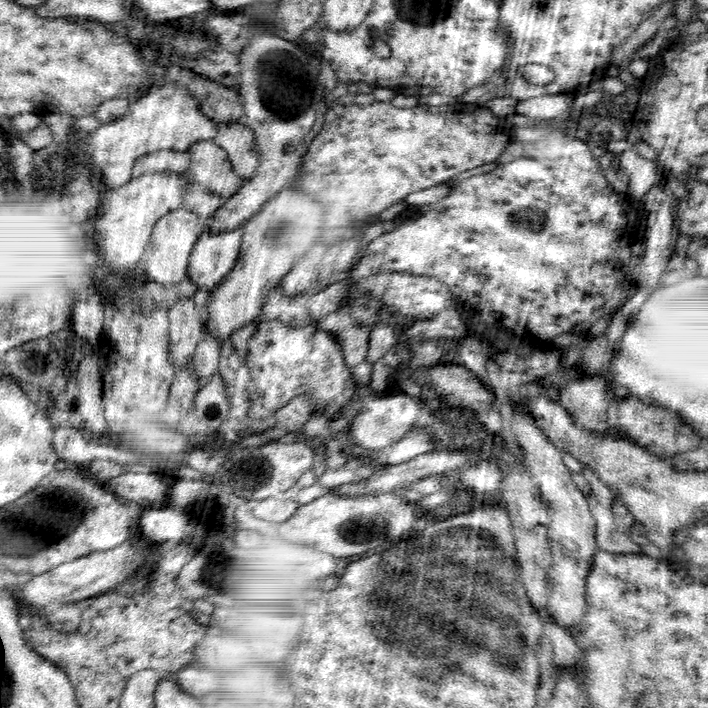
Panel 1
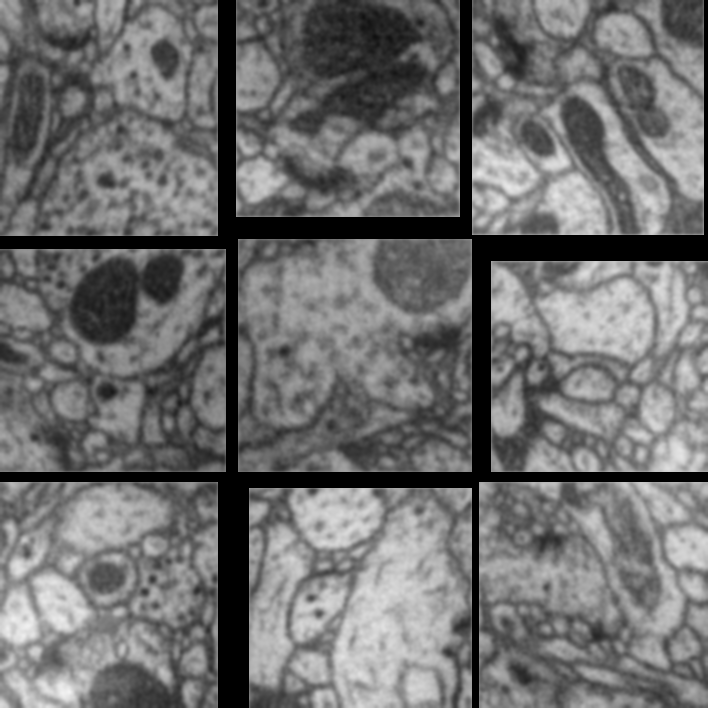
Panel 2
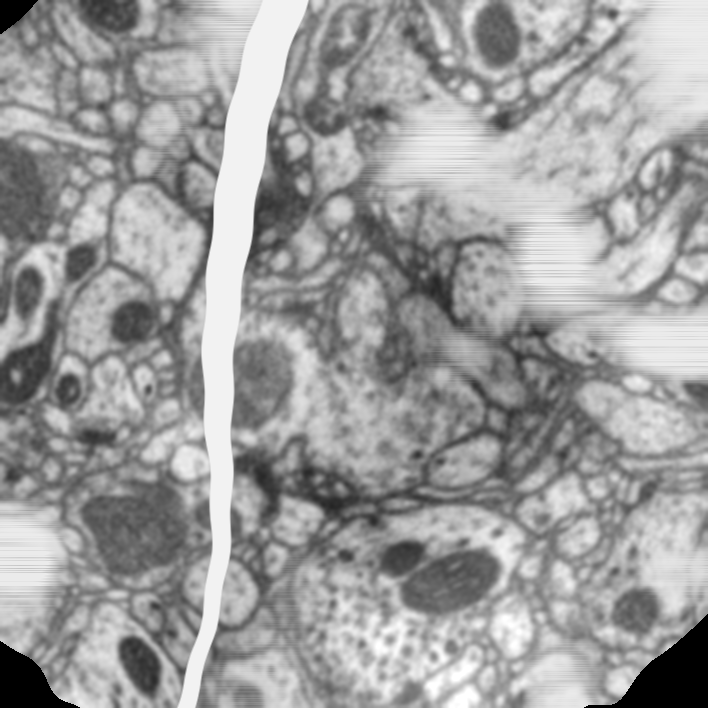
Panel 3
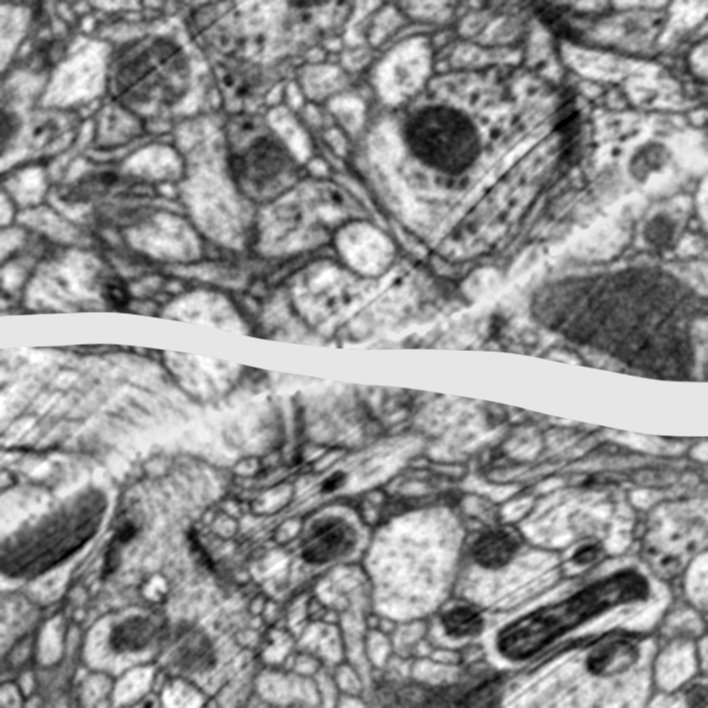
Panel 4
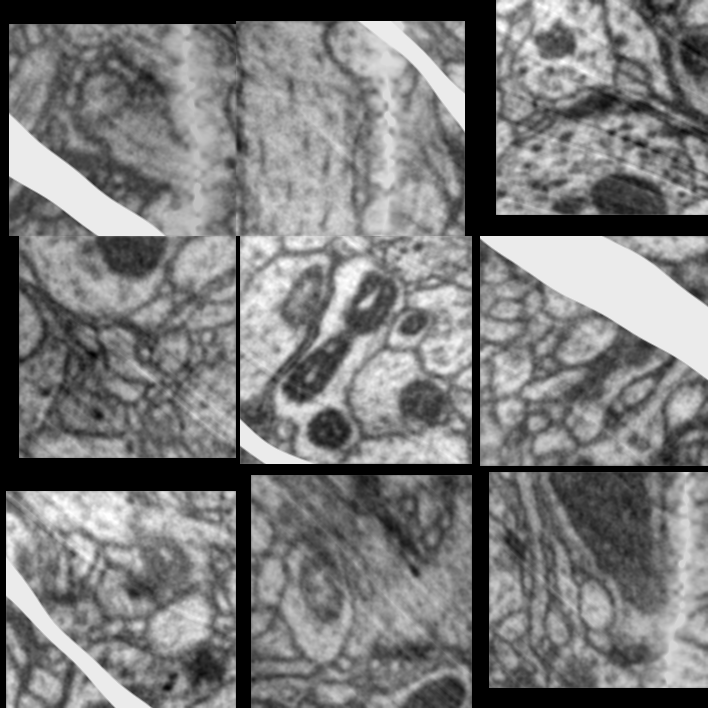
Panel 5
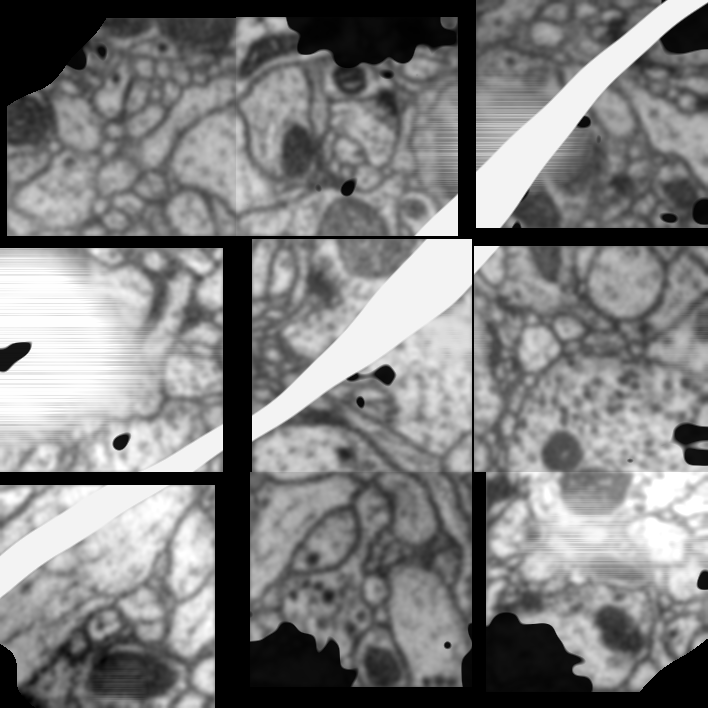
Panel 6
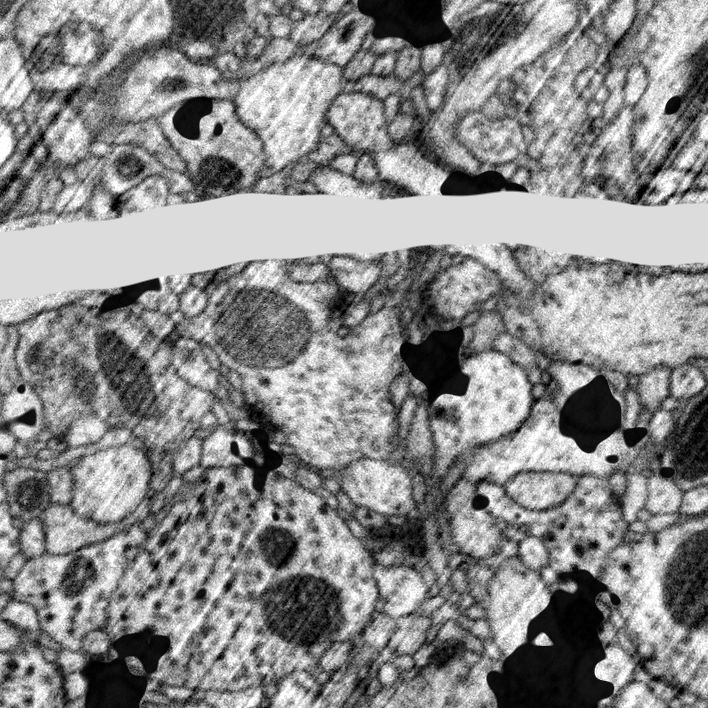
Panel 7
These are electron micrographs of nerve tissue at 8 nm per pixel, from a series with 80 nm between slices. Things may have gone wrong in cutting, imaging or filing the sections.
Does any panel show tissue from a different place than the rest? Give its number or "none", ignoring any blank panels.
1

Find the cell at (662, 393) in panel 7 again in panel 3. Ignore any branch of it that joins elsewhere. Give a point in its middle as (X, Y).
(623, 210)

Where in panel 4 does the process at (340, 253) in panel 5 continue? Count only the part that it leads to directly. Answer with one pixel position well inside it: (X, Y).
(679, 620)

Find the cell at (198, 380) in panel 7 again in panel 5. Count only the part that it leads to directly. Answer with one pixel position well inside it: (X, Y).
(596, 607)

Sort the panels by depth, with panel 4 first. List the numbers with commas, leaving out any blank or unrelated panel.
4, 5, 3, 2, 6, 7

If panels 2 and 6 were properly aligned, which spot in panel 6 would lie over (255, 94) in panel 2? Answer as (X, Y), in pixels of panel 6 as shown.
(604, 287)

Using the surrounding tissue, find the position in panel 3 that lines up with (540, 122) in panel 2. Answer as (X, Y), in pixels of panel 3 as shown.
(56, 401)

